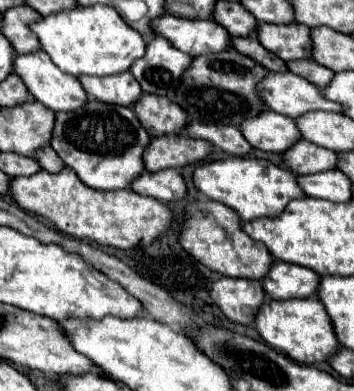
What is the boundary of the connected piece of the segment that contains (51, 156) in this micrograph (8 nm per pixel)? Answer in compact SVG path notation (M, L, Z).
M52 147L40 149L40 151L34 155L34 159L38 159L40 167L46 169L46 171L50 171L50 173L60 173L60 171L66 167L64 161L60 161L58 153L56 153Z

